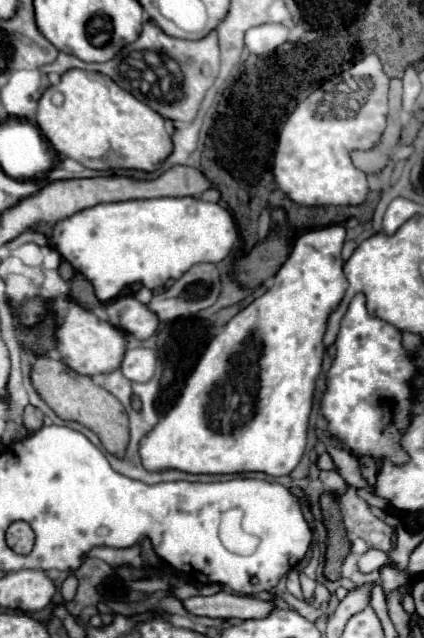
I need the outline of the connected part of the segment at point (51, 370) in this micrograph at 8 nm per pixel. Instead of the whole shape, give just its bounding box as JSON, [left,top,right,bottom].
[32,356,130,456]

